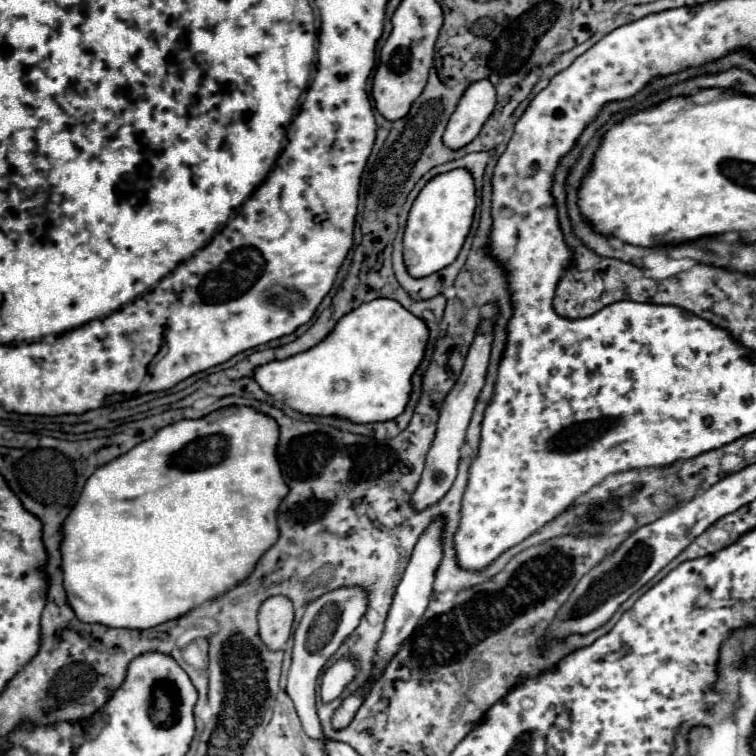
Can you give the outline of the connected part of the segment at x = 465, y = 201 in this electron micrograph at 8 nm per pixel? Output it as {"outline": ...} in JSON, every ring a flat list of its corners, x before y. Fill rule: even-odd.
{"outline":[[466,169,442,173,426,183,426,187,418,193,410,209,402,239,404,263,412,277,428,277,430,273,438,273,458,257,464,239,470,231,474,209,476,209,474,181]]}

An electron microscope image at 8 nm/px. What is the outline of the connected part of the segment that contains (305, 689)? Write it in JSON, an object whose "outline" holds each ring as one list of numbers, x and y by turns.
{"outline":[[338,587,332,589,318,599,314,599,308,607,304,617,300,619,294,631,294,647,292,647,292,665,288,671,288,695,296,705,304,731,312,739,324,739,322,727,316,715,316,679,326,665,326,661,336,653,336,649,344,643,344,639,360,625,368,609,368,591,364,587]]}

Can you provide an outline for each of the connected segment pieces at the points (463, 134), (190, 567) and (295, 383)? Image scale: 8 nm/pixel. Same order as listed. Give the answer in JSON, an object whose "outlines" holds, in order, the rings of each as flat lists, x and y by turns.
{"outlines":[[[482,79,472,83,462,95,454,115,450,117,444,131,444,145,448,149,462,149,482,129,486,119,492,115,496,105,496,91,490,81]],[[224,407,202,419,182,419,168,427,162,427,148,441,138,443,128,453,110,461,110,465,98,467,88,479,70,511,70,517,62,523,62,579,66,589,66,599,74,609,76,617,86,623,100,623,106,627,126,627,126,629,150,629,164,621,182,617,190,609,212,601,226,593,230,587,244,581,258,559,276,543,278,527,276,527,276,509,282,497,288,493,286,483,282,481,280,465,276,459,278,445,278,425,264,413,258,413,250,407]],[[374,299,338,321,334,331,314,349,282,361,270,361,256,369,258,385,272,397,284,401,290,409,304,415,342,417,352,423,380,423,398,417,412,393,412,375,422,363,428,343,428,329,422,319,406,311,394,299]]]}

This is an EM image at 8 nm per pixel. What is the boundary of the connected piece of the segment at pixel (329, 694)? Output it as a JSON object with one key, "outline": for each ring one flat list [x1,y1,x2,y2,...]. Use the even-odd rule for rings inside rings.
{"outline":[[342,659,338,663,334,663,332,667,328,667,322,675,322,683,320,683,320,697,324,703,334,701,336,697,342,695,344,687,356,677,358,673,358,663,354,659]]}

